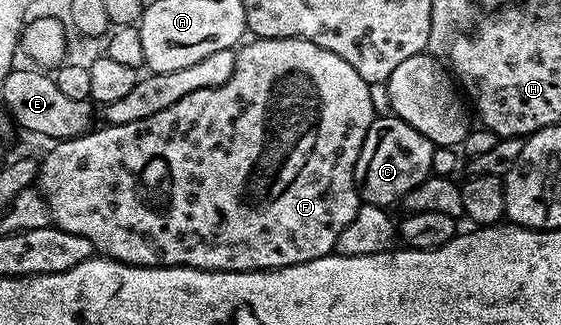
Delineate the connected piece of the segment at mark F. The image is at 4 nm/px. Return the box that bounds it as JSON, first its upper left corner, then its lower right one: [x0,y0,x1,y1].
[38,37,378,271]

